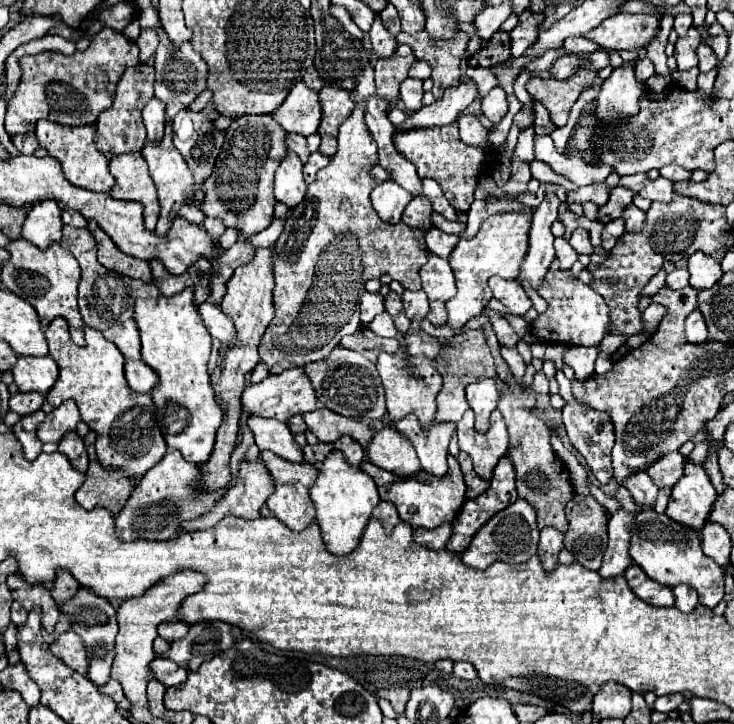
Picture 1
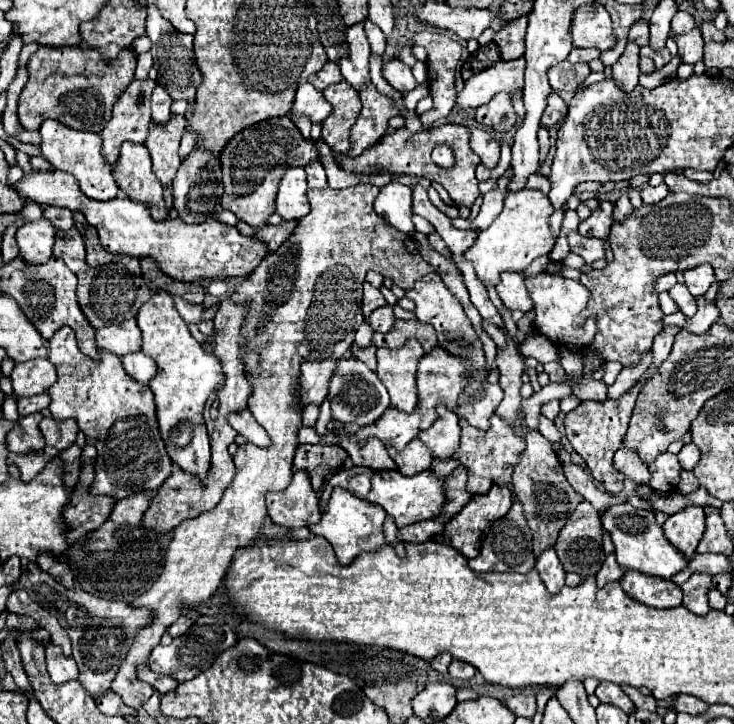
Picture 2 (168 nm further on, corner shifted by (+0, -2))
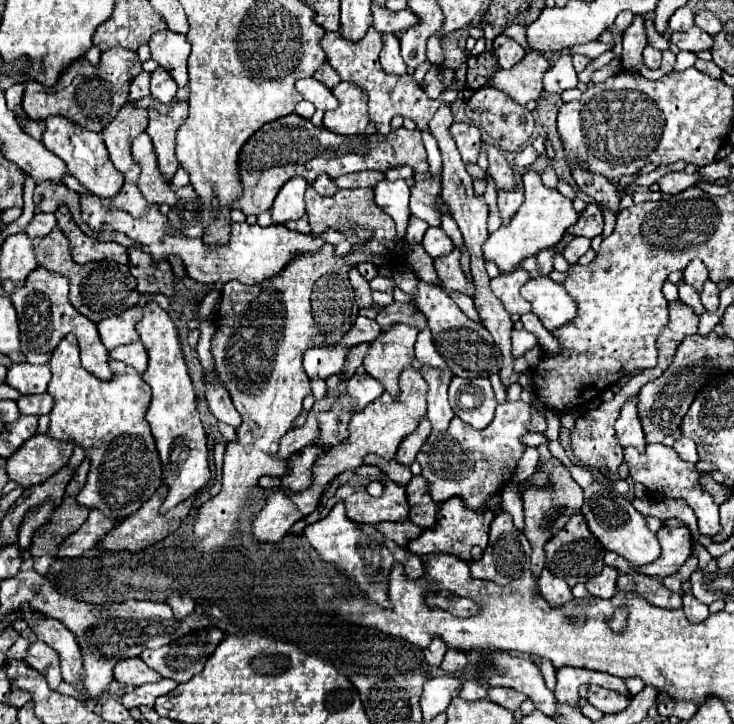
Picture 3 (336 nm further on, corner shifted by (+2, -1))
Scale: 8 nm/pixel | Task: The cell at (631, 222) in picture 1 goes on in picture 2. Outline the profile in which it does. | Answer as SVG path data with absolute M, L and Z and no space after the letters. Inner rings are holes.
M623 192L621 194L621 198L615 202L615 220L617 222L623 222L625 218L629 218L629 214L633 214L633 206L631 206L631 202L629 202L629 198L627 198L627 192Z

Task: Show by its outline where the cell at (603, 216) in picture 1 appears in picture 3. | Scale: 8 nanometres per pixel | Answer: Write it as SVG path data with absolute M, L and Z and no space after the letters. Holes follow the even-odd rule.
M597 203L587 205L585 211L581 211L579 221L569 229L569 233L583 235L587 239L601 235L601 231L603 231L603 215L601 215L601 209L599 209Z

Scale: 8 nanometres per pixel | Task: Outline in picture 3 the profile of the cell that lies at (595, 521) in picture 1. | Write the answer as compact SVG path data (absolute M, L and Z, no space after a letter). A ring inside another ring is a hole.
M575 513L565 523L565 527L559 533L555 533L555 537L551 537L551 541L545 545L545 555L547 555L547 569L555 573L555 577L567 581L569 587L575 587L577 583L587 583L591 577L601 573L605 547L589 531L585 517L581 513Z

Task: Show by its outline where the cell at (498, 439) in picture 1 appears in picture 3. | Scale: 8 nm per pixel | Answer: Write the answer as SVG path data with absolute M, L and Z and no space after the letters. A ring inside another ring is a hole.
M505 401L503 405L497 407L495 419L483 431L477 431L471 425L461 423L459 417L455 417L447 433L439 435L441 459L429 459L429 439L427 439L423 443L423 449L417 453L417 463L423 469L421 475L429 485L431 499L443 503L451 497L459 497L467 505L467 509L483 509L485 501L511 481L517 461L525 451L525 445L521 445L521 435L527 433L529 421L531 421L531 409L527 403Z

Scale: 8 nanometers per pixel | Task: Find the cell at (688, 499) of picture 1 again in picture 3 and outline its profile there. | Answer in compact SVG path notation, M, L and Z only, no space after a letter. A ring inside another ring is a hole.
M663 527L657 531L661 543L661 555L651 565L643 565L637 571L643 571L649 577L667 577L679 571L679 567L691 555L691 533L687 527Z

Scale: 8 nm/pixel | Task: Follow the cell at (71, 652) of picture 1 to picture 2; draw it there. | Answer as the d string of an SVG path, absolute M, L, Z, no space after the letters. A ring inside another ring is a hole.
M47 644L47 672L55 684L63 684L79 676L73 656L65 656L63 650L53 644Z

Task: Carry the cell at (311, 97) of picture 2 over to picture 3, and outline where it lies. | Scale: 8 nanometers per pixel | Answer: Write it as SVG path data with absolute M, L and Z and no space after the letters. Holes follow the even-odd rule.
M309 77L309 79L299 79L297 81L297 91L303 95L303 99L311 101L317 109L329 111L329 109L337 109L339 101L335 99L335 95L317 79Z

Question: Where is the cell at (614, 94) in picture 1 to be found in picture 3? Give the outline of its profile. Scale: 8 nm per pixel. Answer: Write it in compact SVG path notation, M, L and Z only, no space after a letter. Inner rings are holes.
M635 15L633 23L623 33L623 67L627 71L639 71L643 67L641 53L647 45L647 31L643 15Z

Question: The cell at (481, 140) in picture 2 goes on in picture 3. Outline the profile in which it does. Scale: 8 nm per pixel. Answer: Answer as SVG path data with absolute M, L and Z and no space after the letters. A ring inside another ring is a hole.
M487 145L487 155L489 155L489 173L491 173L497 189L505 189L505 191L515 189L515 185L517 185L515 171L513 171L511 163L503 157L503 153L497 147Z

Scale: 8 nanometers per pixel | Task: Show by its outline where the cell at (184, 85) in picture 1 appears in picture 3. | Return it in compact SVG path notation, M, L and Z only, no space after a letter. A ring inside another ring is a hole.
M169 29L159 31L149 41L151 57L157 61L171 77L177 81L179 87L187 85L187 57L191 45L187 43L185 35L177 35Z

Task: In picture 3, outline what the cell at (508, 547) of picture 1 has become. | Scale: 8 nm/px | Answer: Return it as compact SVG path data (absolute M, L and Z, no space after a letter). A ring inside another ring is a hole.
M507 511L497 513L493 523L491 523L491 529L489 529L489 545L487 545L483 557L469 565L471 577L489 579L489 581L495 581L495 583L509 583L517 575L521 575L525 569L529 569L529 557L531 557L531 547L529 547L527 537L523 533L515 531L513 519Z

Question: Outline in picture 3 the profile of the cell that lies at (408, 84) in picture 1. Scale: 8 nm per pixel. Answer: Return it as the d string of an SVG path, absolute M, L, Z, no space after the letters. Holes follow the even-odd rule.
M383 35L383 49L381 49L381 65L387 73L393 75L405 75L407 65L399 53L399 39L395 35Z

